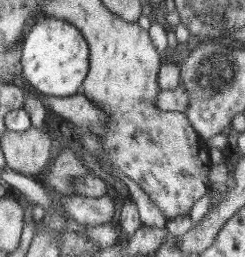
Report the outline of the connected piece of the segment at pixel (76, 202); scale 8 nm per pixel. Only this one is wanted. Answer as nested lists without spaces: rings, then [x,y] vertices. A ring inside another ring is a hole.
[[[107,194],[100,197],[83,195],[61,195],[61,204],[65,206],[67,215],[82,225],[103,225],[115,214],[115,202]]]

